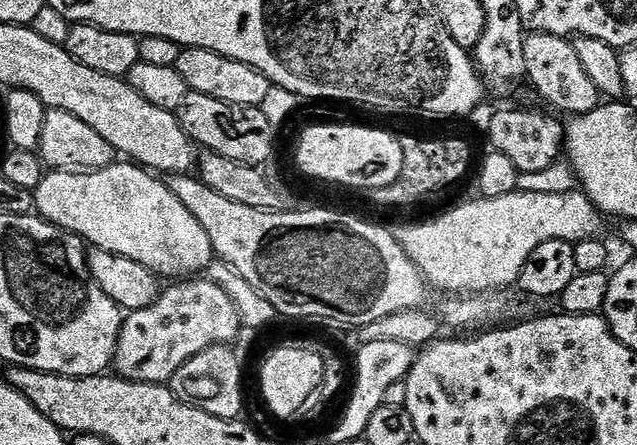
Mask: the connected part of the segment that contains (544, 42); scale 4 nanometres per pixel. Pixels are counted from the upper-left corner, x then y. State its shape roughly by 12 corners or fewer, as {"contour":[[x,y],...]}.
{"contour":[[529,32],[528,83],[558,113],[582,116],[603,97],[573,40]]}

